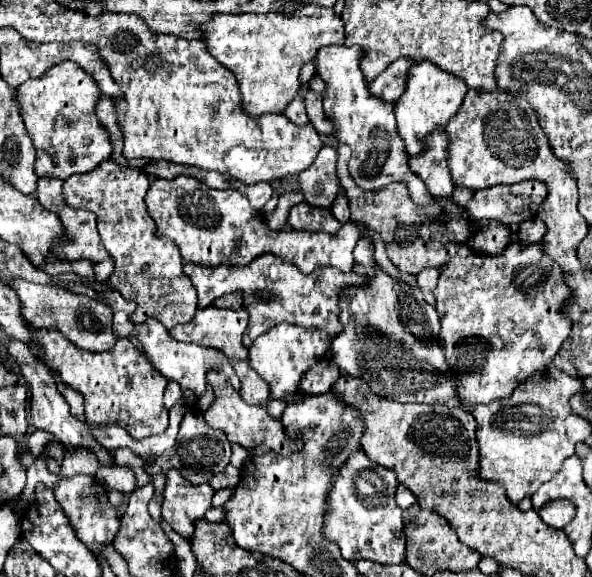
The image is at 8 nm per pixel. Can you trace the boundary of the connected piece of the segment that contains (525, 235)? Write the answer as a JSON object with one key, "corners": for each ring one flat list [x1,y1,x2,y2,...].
{"corners":[[532,218,528,222,522,222,520,224,520,232,518,232,518,238,524,242,524,244,532,244,532,242,540,242,542,236,546,232,546,226,540,218]]}

